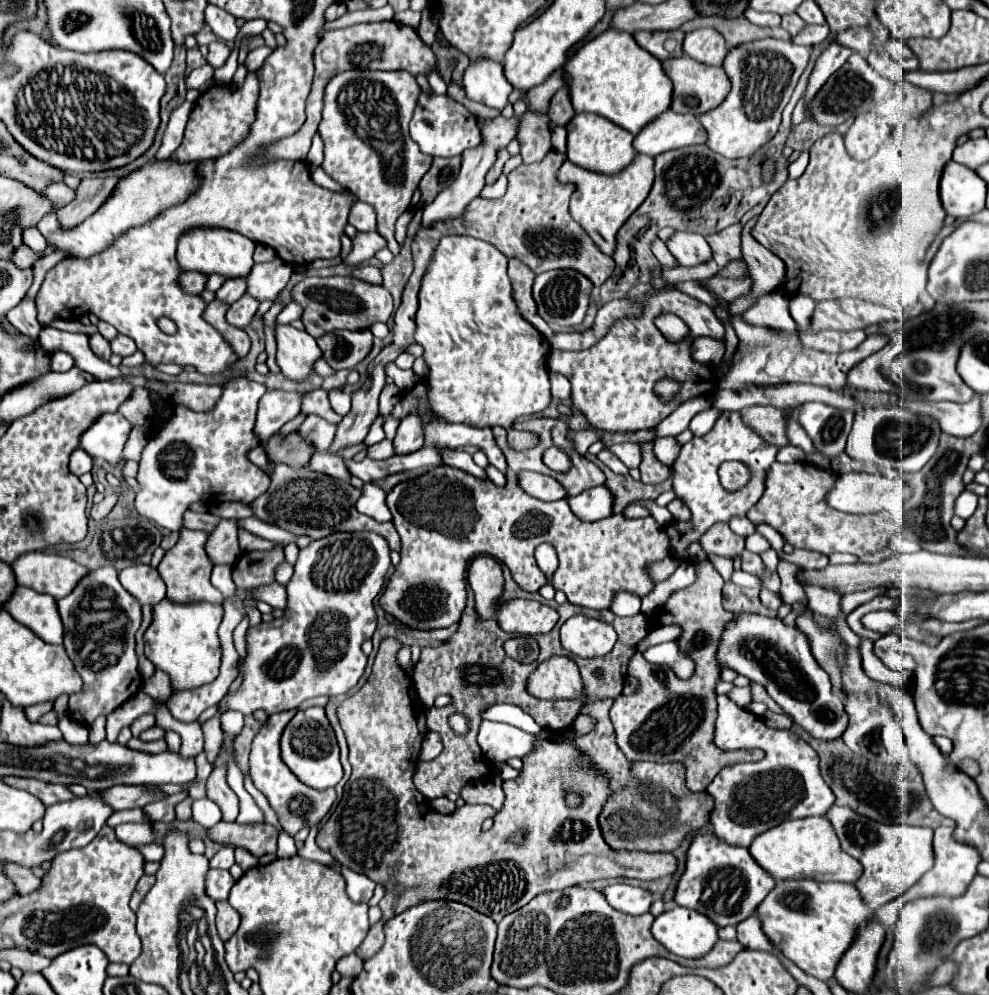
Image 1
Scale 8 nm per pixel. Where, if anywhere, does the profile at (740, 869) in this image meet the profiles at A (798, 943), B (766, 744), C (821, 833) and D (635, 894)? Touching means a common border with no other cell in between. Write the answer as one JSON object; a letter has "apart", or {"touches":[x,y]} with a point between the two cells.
{"A":{"touches":[764,897]},"B":{"touches":[729,843]},"C":{"touches":[760,865]},"D":"apart"}

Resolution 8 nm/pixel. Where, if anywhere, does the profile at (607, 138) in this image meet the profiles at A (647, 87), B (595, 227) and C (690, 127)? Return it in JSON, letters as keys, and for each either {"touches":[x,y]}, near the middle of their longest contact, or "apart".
{"A":{"touches":[607,119]},"B":{"touches":[599,171]},"C":{"touches":[632,145]}}

